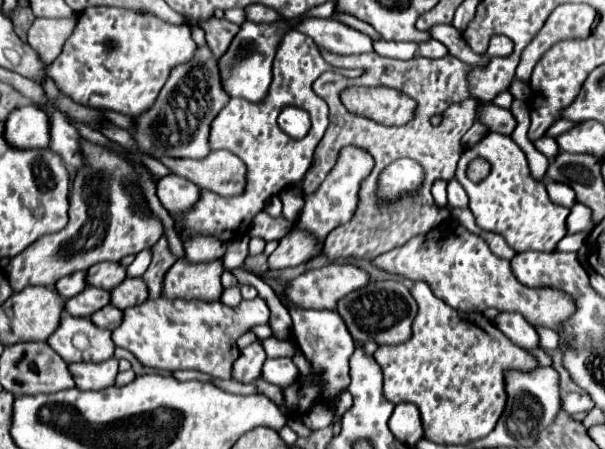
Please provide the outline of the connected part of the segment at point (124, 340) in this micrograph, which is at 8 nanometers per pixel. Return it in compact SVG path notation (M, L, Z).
M161 295L123 311L123 323L113 331L113 343L131 351L141 365L151 369L195 369L213 379L231 379L239 335L267 321L269 307L259 297L241 301L237 307L227 307L221 301L167 299Z

